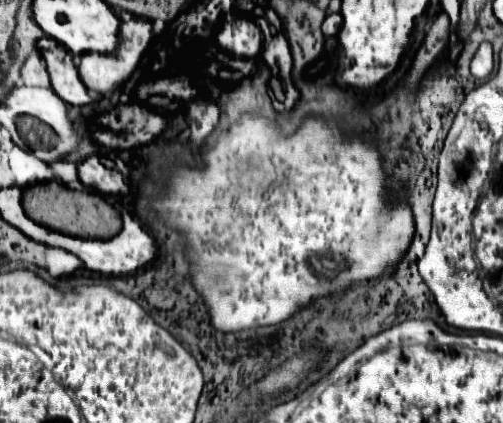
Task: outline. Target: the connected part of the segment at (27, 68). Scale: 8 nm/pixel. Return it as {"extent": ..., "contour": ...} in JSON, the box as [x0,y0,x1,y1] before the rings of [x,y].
{"extent":[21,53,49,87],"contour":[[[31,53],[25,63],[21,65],[21,77],[25,85],[37,85],[37,87],[49,87],[49,73],[45,71],[45,63],[41,63],[39,53]]]}

